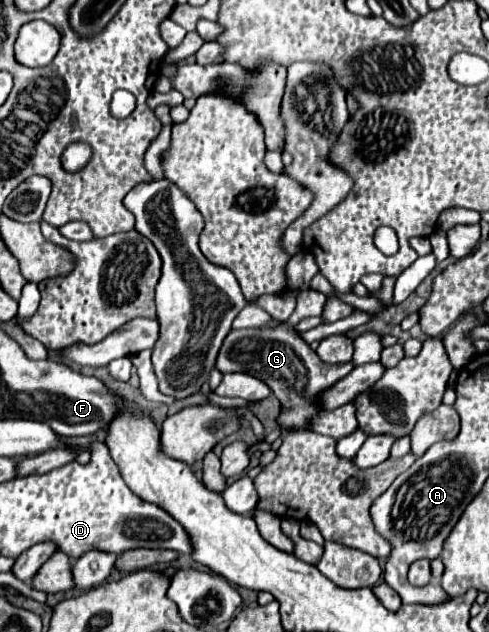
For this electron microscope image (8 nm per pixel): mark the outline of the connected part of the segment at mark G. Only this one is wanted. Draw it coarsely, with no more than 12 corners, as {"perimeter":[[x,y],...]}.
{"perimeter":[[292,325],[232,329],[222,373],[262,379],[280,401],[276,423],[306,431],[320,393],[352,363],[326,365]]}

